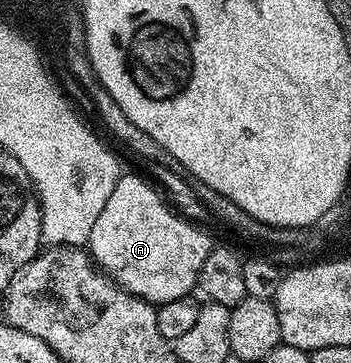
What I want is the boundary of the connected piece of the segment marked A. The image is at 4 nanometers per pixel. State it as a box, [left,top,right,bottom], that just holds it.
[86,173,213,305]

